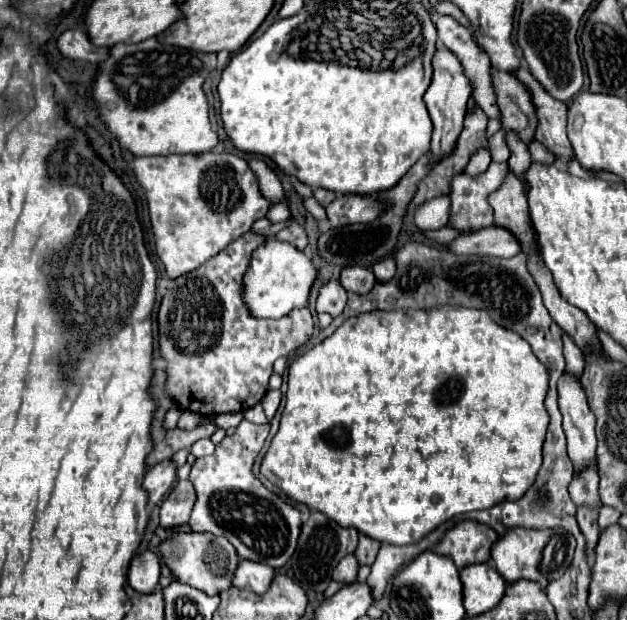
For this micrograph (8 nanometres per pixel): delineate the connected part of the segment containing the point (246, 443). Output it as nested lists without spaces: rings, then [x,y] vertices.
[[[242,420],[240,426],[236,428],[236,432],[232,436],[226,436],[216,446],[216,452],[212,456],[204,456],[194,462],[192,472],[190,472],[190,482],[196,488],[196,504],[194,504],[188,526],[194,532],[212,532],[216,536],[224,536],[236,548],[240,558],[262,562],[262,564],[274,566],[274,570],[278,570],[290,560],[290,556],[296,550],[298,534],[302,528],[302,514],[298,508],[294,508],[292,504],[282,500],[278,494],[266,490],[266,486],[252,474],[252,464],[256,460],[258,450],[264,446],[268,432],[270,432],[268,424],[252,424],[248,420]]]

